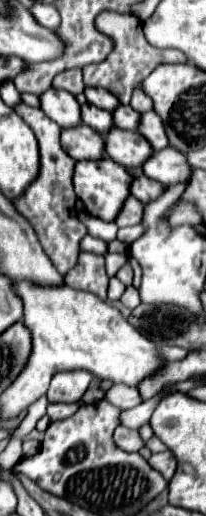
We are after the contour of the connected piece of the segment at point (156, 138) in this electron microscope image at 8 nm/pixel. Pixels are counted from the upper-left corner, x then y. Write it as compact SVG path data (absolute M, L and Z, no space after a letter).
M157 112L141 114L141 130L139 132L149 140L153 150L169 148L169 138L165 134L165 124L163 124L163 120Z

